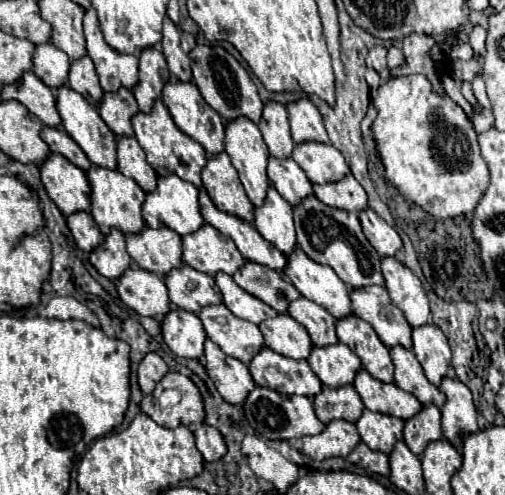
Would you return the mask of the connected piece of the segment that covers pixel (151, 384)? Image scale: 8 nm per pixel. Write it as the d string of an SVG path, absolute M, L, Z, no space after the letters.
M147 354L137 370L137 378L139 378L139 386L143 390L143 394L151 394L151 390L155 390L155 384L167 374L169 366L163 362L163 358L159 354Z

